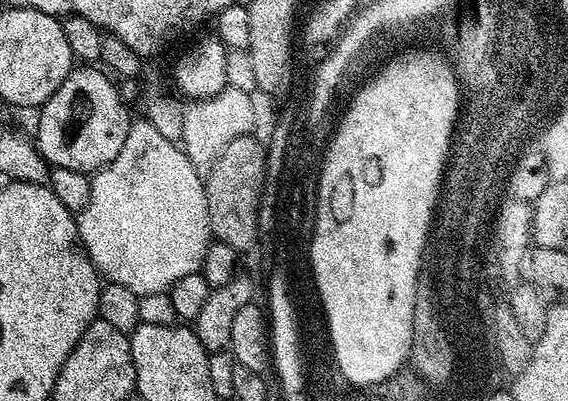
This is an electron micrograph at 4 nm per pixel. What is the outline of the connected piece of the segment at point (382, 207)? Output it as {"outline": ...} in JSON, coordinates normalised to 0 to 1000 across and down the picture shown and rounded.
{"outline":[[[706,137],[697,157],[683,157],[683,167],[676,167],[676,177],[669,177],[662,197],[655,197],[655,209],[643,212],[641,227],[630,229],[627,257],[620,257],[613,277],[613,297],[606,297],[599,317],[599,337],[592,337],[592,349],[585,357],[585,387],[574,389],[574,414],[567,431],[567,551],[560,556],[558,574],[558,688],[563,716],[570,723],[576,778],[586,791],[590,878],[599,883],[604,925],[616,943],[627,945],[627,955],[655,955],[655,945],[676,945],[676,935],[683,935],[683,925],[692,925],[697,905],[711,895],[711,875],[718,875],[718,815],[725,815],[725,696],[732,696],[748,618],[757,606],[754,564],[762,564],[771,499],[778,486],[785,409],[790,404],[803,324],[798,282],[799,209],[792,172],[782,167],[782,155],[757,137]]]}

